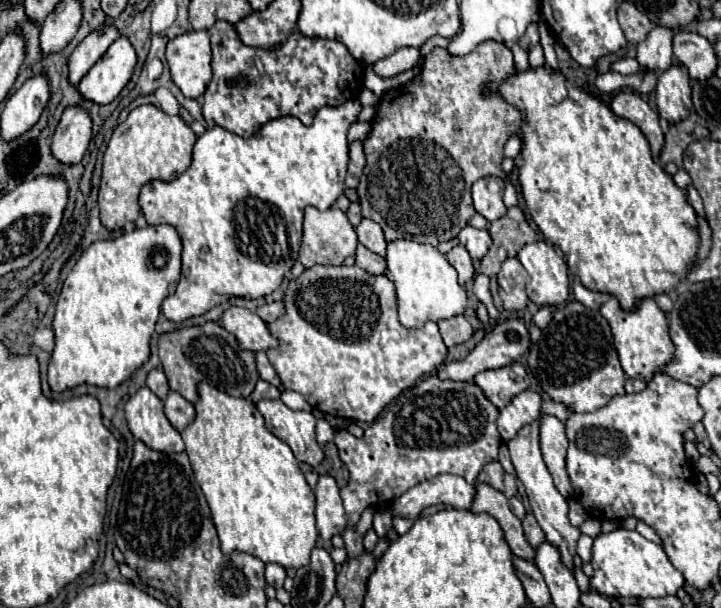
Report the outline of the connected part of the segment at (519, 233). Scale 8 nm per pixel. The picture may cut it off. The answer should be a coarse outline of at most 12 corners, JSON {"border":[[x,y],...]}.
{"border":[[518,206],[490,224],[494,244],[480,260],[494,304],[502,310],[496,274],[506,258],[538,240]]}

